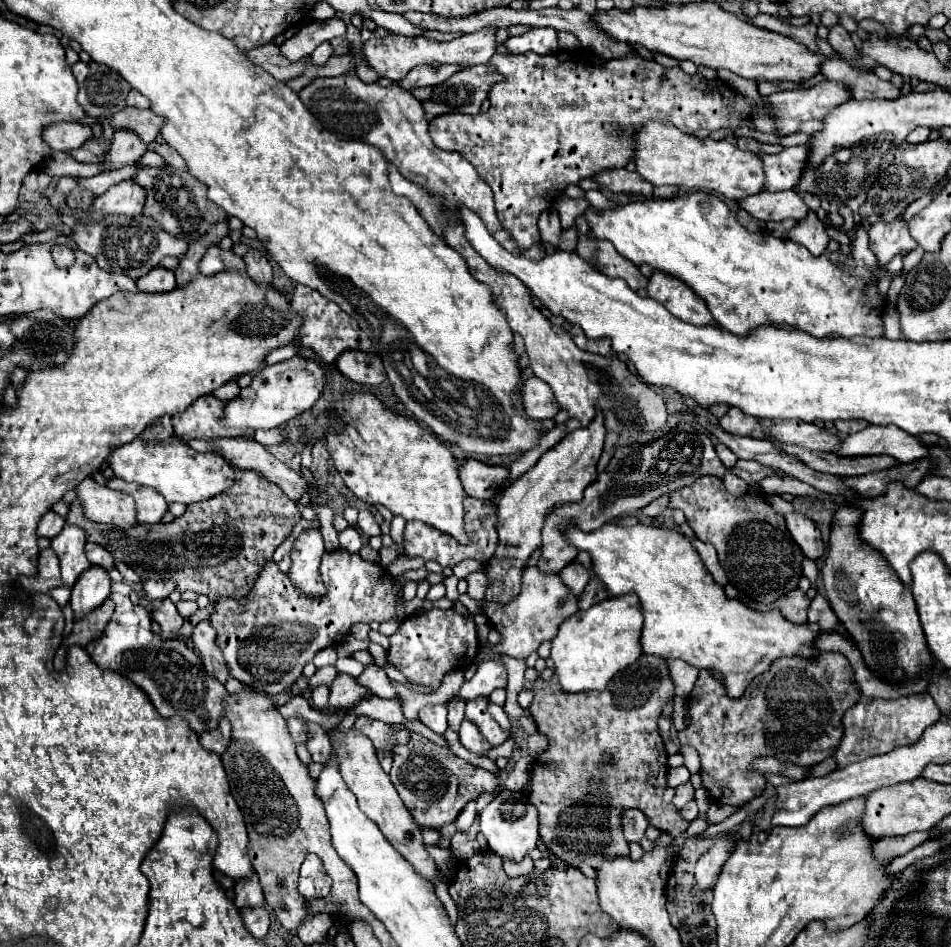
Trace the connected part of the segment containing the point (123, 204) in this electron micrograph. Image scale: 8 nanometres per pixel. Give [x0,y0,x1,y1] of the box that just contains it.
[87,180,145,222]

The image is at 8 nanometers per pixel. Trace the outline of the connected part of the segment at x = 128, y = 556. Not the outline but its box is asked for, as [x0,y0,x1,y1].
[65,470,301,600]

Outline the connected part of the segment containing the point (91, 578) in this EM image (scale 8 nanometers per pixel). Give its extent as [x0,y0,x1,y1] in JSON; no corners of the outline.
[71,568,111,618]

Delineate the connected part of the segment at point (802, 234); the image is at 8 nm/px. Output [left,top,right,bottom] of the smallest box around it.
[789,212,829,256]

